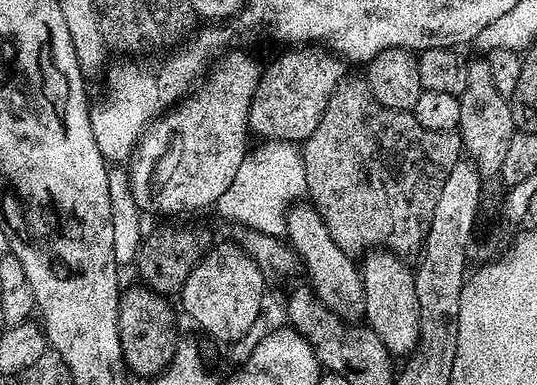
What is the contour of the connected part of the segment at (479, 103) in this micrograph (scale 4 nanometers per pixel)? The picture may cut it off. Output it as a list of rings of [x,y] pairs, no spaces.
[[[485,57],[468,60],[467,85],[465,91],[459,96],[461,108],[459,109],[459,134],[462,148],[467,152],[468,158],[474,167],[482,173],[500,172],[503,161],[507,157],[507,149],[511,145],[515,128],[508,98],[500,95],[498,89],[492,84],[491,70]]]

